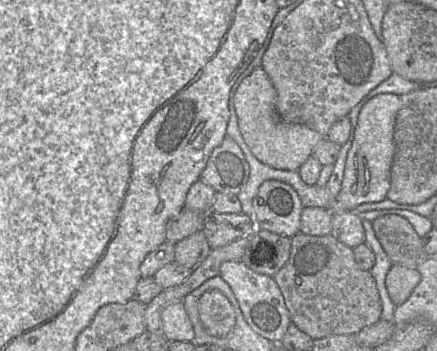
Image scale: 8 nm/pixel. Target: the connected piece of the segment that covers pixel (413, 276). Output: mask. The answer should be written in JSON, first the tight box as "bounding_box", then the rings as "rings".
{"bounding_box":[385,264,421,306],"rings":[[[393,264],[385,281],[393,303],[396,306],[403,304],[410,297],[420,280],[421,274],[417,269]]]}

